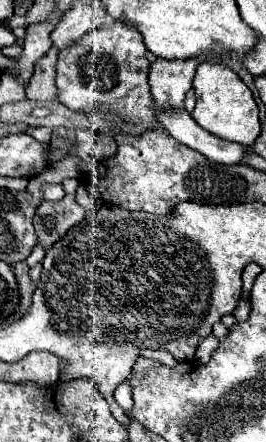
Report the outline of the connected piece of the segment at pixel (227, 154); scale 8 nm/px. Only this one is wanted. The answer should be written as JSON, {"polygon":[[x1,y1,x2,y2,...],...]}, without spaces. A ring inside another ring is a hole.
{"polygon":[[155,108,155,116,157,116,159,124,165,130,169,130,169,134,175,140,197,150,211,162,225,164,225,166,243,164,243,158,247,154,245,146,229,142,229,140,221,140,221,138,209,134,191,118,191,114,187,110,185,112,159,112,159,108]]}

